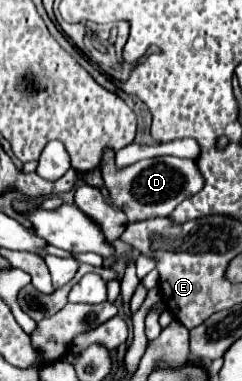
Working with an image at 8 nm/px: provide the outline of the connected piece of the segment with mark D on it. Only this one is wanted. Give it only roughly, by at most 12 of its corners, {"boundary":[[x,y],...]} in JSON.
{"boundary":[[151,157],[100,168],[129,223],[167,217],[203,187],[193,159]]}

